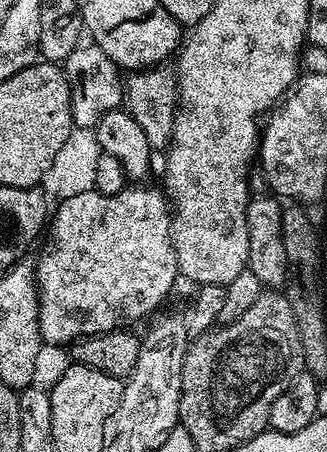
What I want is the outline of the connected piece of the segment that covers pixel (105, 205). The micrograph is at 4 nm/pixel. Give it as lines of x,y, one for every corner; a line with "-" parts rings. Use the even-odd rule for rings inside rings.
125,186
117,194
109,194
108,196
94,190
73,194
58,205
60,208
56,212
54,209
49,220
51,241
44,246
43,253
37,256
35,265
35,287
39,289
39,332
43,336
44,345
64,344
64,346
70,346
76,340
82,340
84,336
95,336
98,332
114,332
124,326
131,326
134,320
139,320
142,316
153,311
170,294
175,280
180,279
179,263
175,257
173,242
171,241
171,214
173,209
162,187
143,187
147,186

